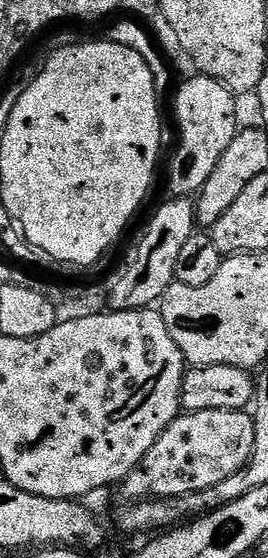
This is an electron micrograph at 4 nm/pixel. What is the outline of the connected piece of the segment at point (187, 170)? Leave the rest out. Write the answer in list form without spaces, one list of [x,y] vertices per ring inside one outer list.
[[[192,74],[184,85],[174,92],[176,120],[180,123],[180,145],[168,172],[168,188],[173,197],[192,198],[204,191],[206,178],[214,174],[218,158],[226,154],[226,146],[235,138],[237,97],[222,82],[203,74]]]

